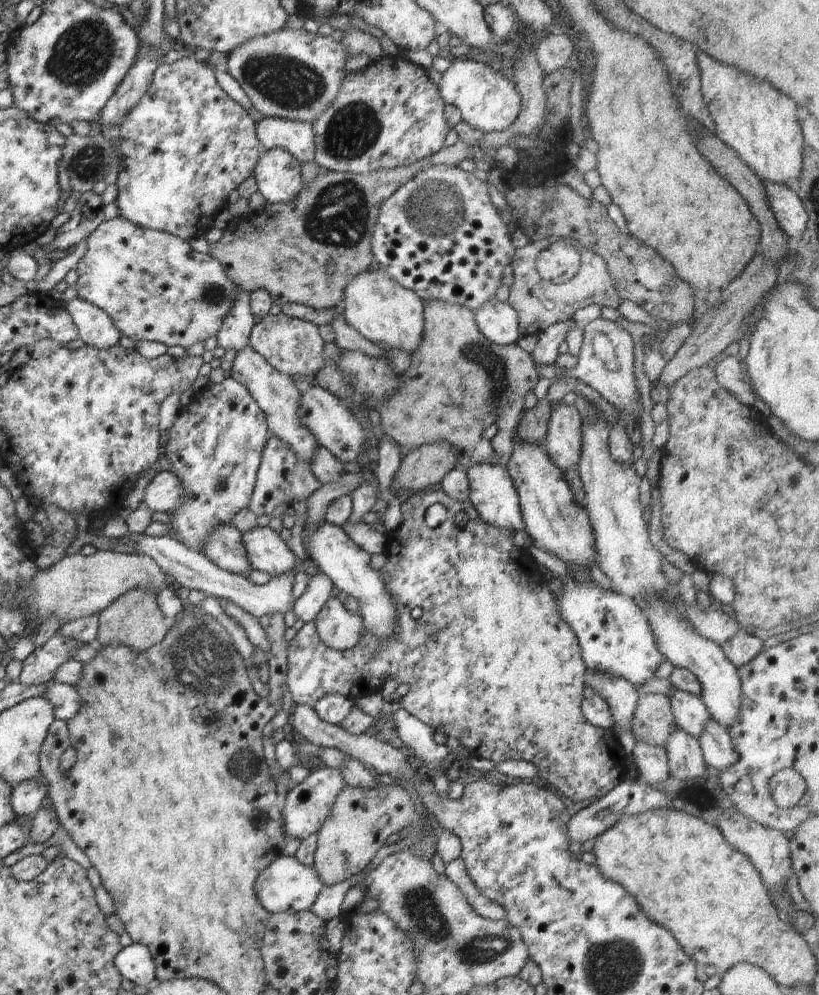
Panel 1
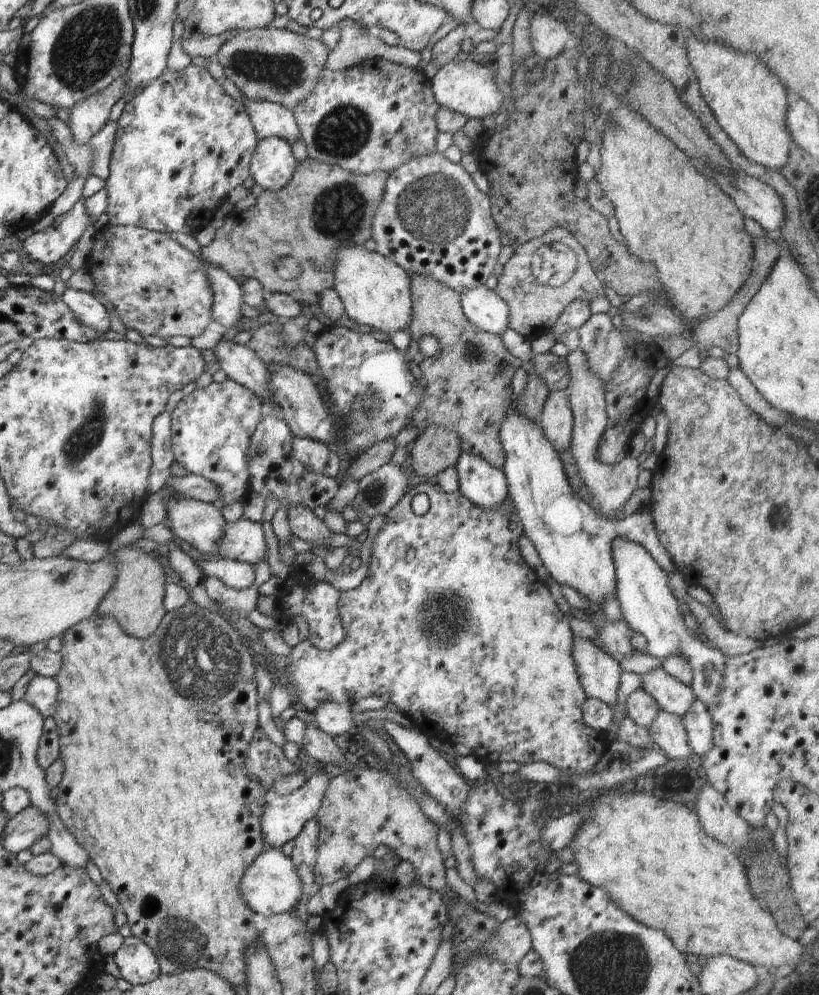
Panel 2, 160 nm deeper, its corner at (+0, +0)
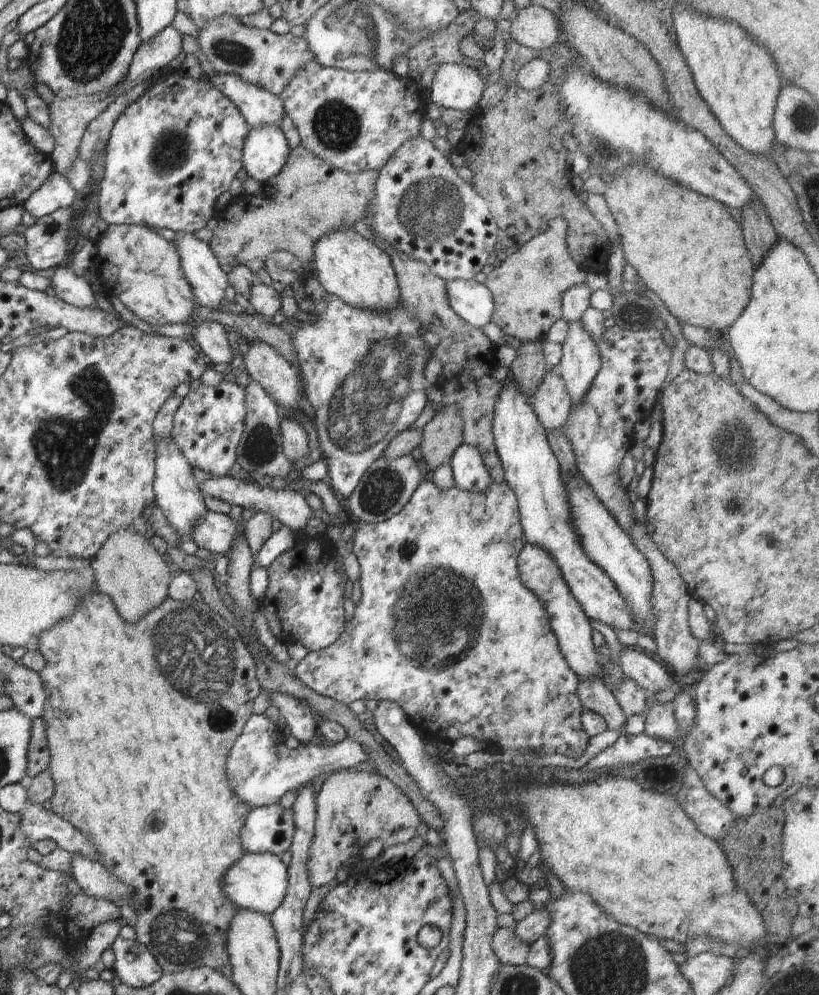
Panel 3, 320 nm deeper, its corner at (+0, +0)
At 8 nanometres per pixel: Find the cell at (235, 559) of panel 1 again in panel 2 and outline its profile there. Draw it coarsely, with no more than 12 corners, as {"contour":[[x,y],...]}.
{"contour":[[188,497],[166,512],[177,542],[219,558],[220,506]]}

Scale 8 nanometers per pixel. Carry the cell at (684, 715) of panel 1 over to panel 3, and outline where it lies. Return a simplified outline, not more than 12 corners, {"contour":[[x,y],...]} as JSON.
{"contour":[[621,646],[618,664],[648,694],[674,682],[665,666]]}

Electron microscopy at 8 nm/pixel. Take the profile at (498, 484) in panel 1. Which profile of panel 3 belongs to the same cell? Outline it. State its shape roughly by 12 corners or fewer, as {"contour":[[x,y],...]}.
{"contour":[[462,443],[449,462],[455,486],[483,491],[492,478],[476,447]]}

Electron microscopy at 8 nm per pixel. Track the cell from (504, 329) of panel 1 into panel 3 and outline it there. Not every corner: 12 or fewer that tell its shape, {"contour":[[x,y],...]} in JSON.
{"contour":[[475,279],[445,282],[449,307],[479,329],[492,293]]}

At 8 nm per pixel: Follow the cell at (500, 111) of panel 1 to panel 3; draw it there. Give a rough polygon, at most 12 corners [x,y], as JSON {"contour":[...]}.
{"contour":[[442,63],[428,100],[472,111],[487,84],[474,67]]}

